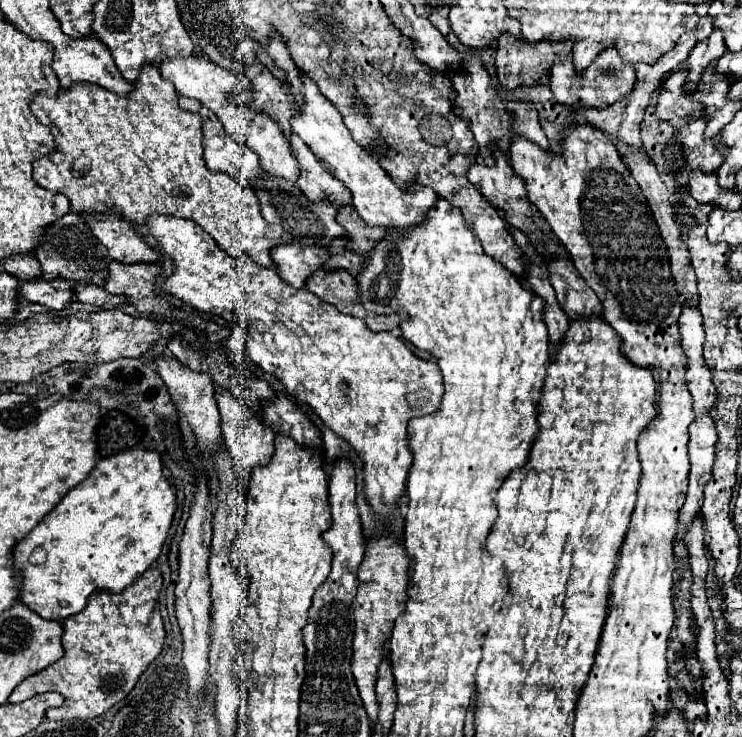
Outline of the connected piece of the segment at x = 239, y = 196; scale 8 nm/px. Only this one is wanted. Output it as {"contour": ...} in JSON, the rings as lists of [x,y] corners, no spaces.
{"contour":[[[144,63],[140,77],[134,81],[134,89],[124,97],[118,97],[96,83],[82,81],[62,87],[56,99],[48,97],[46,93],[38,93],[30,111],[52,131],[56,141],[54,153],[34,159],[34,181],[44,189],[64,193],[70,199],[72,211],[76,213],[112,213],[112,207],[116,207],[126,221],[136,223],[144,223],[146,217],[154,213],[192,219],[214,237],[222,251],[232,257],[246,253],[262,267],[274,265],[270,259],[270,249],[274,245],[292,241],[292,235],[286,233],[282,225],[272,225],[260,215],[260,203],[252,187],[242,187],[230,175],[206,169],[202,157],[200,115],[178,107],[174,85],[164,81],[158,67],[152,63]]]}

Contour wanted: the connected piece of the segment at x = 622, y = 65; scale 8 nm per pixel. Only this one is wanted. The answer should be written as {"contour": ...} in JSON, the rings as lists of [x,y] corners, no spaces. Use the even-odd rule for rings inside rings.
{"contour":[[[614,47],[604,49],[594,59],[594,65],[590,65],[584,73],[576,73],[570,57],[566,57],[566,61],[556,61],[554,69],[550,71],[550,87],[552,87],[554,99],[562,105],[568,105],[568,107],[582,105],[582,107],[604,109],[608,105],[612,105],[614,101],[622,99],[628,91],[632,91],[634,81],[636,81],[634,65],[626,65],[626,61],[622,61],[620,53]]]}

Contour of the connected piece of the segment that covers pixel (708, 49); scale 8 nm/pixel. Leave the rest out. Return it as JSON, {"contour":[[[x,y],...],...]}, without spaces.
{"contour":[[[714,29],[708,39],[698,41],[696,47],[692,49],[690,57],[688,57],[688,77],[690,77],[688,85],[696,87],[700,77],[702,77],[702,71],[706,69],[706,65],[712,59],[722,57],[724,51],[726,51],[726,45],[722,45],[722,31],[720,29]]]}

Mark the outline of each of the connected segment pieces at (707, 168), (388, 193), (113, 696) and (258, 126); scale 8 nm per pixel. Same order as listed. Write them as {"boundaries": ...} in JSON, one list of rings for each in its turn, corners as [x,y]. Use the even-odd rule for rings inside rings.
{"boundaries":[[[[690,117],[690,121],[684,121],[678,141],[684,147],[688,169],[702,169],[704,173],[710,173],[716,171],[718,165],[722,165],[722,143],[720,135],[706,141],[706,121],[708,117]]],[[[300,71],[300,81],[302,81],[304,103],[300,111],[294,113],[294,117],[290,117],[290,127],[306,145],[310,145],[310,149],[320,159],[326,161],[326,167],[332,169],[332,173],[344,181],[344,185],[352,193],[352,207],[356,209],[356,213],[368,225],[394,227],[394,229],[418,225],[418,221],[426,217],[430,205],[434,205],[438,199],[434,189],[424,185],[412,185],[410,189],[400,189],[392,181],[388,171],[382,169],[380,165],[384,157],[384,149],[376,147],[368,151],[362,145],[358,145],[352,139],[348,127],[344,125],[340,111],[330,101],[326,101],[326,97],[316,87],[316,83],[310,81],[310,77],[306,77],[306,73],[302,71]]],[[[150,567],[124,593],[94,593],[88,605],[74,617],[64,619],[64,657],[54,665],[26,677],[10,695],[10,703],[22,703],[36,693],[58,691],[64,695],[64,705],[48,709],[50,721],[62,719],[94,719],[124,699],[136,685],[146,667],[160,655],[166,629],[158,609],[162,575]]],[[[254,113],[246,139],[248,147],[258,153],[260,165],[266,173],[296,183],[298,163],[290,151],[288,141],[282,137],[282,129],[278,129],[278,125],[274,125],[266,113]]]]}

